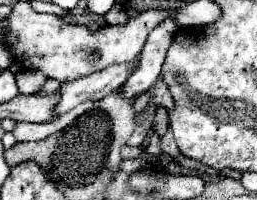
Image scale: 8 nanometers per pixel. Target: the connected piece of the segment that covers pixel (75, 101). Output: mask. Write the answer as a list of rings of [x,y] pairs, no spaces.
[[[139,60],[123,62],[123,64],[107,66],[105,70],[99,70],[87,78],[61,84],[61,102],[55,108],[57,114],[65,114],[71,108],[79,106],[81,102],[101,100],[107,94],[119,90],[127,82],[127,78],[137,70],[137,66],[139,66]]]

